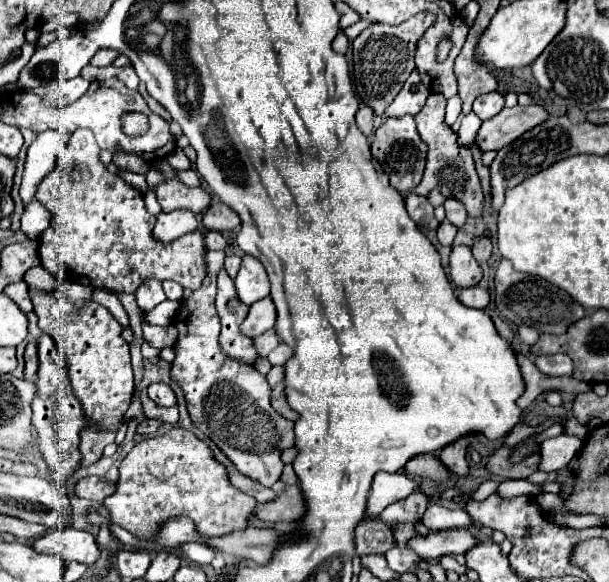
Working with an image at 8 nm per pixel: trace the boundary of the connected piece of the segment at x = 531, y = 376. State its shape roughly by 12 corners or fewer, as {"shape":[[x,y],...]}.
{"shape":[[517,353],[525,393],[517,399],[527,409],[545,391],[583,393],[589,385],[573,377],[543,375],[535,363]]}

